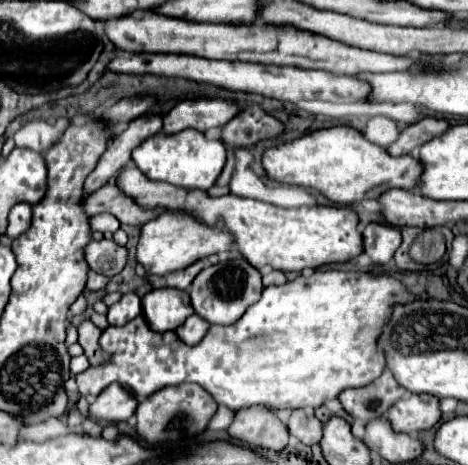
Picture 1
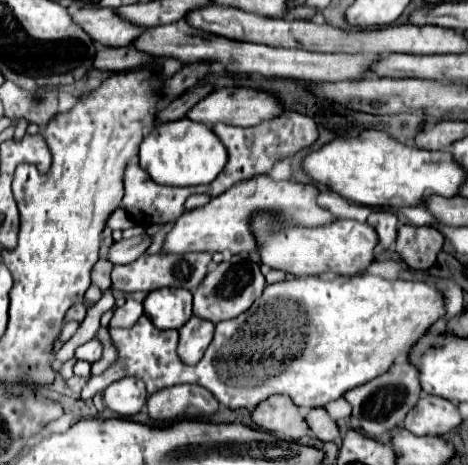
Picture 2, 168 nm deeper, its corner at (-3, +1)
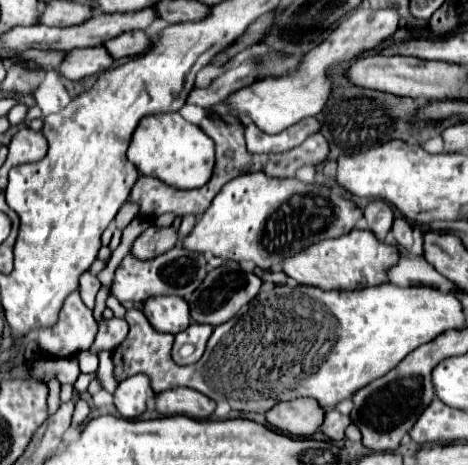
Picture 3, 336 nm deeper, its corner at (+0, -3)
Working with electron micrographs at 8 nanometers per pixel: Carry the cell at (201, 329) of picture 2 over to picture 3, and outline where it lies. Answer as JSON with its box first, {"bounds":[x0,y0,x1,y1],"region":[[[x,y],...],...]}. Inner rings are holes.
{"bounds":[172,323,212,365],"region":[[[190,323],[188,329],[184,329],[184,331],[180,331],[176,335],[176,341],[174,341],[174,347],[172,347],[172,359],[178,365],[196,363],[202,357],[210,335],[212,335],[212,327],[210,325]]]}

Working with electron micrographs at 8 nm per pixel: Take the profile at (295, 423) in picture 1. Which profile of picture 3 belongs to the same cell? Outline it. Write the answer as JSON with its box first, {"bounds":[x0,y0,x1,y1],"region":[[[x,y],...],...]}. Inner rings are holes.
{"bounds":[322,409,350,441],"region":[[[330,409],[326,411],[324,415],[324,423],[322,423],[322,433],[332,439],[332,441],[338,441],[338,439],[344,439],[344,429],[350,425],[350,417],[348,415],[340,415],[338,411]]]}

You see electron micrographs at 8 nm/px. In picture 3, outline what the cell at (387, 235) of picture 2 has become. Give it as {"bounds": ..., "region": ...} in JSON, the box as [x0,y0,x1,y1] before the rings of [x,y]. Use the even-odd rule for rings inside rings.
{"bounds":[364,201,394,241],"region":[[[372,201],[364,209],[364,219],[368,221],[368,229],[380,241],[384,241],[386,233],[390,231],[390,227],[394,223],[394,213],[392,213],[392,209],[390,209],[388,203],[384,203],[384,201]]]}

